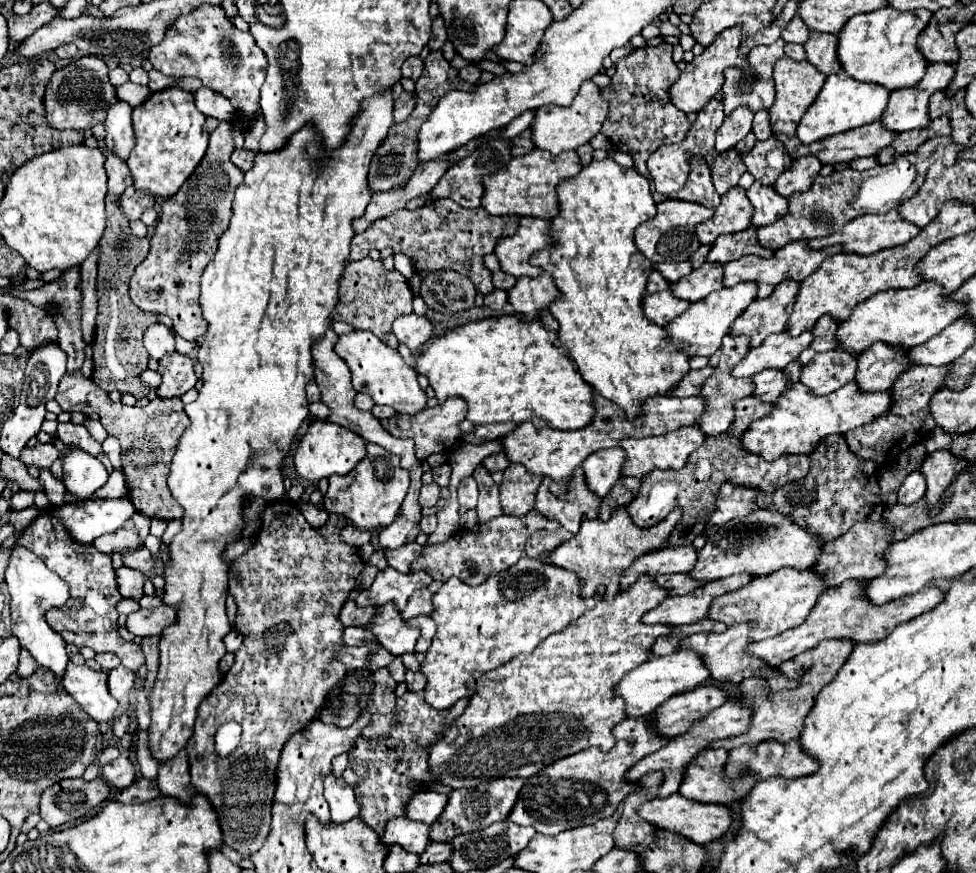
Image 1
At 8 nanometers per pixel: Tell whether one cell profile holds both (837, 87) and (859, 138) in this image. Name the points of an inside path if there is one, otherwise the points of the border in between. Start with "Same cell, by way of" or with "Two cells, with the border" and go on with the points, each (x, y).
Two cells, with the border (803, 144), (815, 144), (815, 142), (824, 140), (826, 137), (836, 136), (838, 133), (851, 132), (852, 129), (863, 128), (864, 125), (880, 120)

